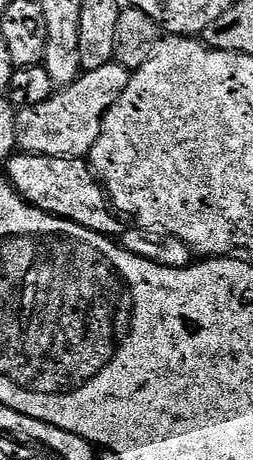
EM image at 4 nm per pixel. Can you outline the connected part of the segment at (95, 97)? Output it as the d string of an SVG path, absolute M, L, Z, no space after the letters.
M111 62L100 66L100 70L82 72L72 86L55 91L36 106L21 109L16 118L18 148L31 156L89 157L96 138L100 138L102 120L116 98L124 94L130 74L131 69Z

